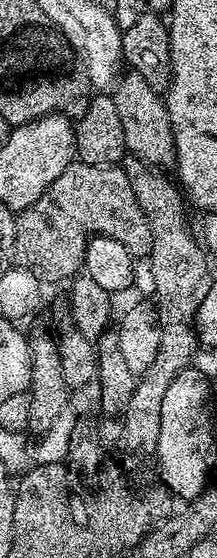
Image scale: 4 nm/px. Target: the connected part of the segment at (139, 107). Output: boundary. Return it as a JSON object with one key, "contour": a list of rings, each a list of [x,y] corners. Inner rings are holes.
{"contour":[[[128,71],[117,80],[114,86],[114,98],[118,107],[119,121],[122,122],[127,152],[148,165],[175,166],[176,148],[168,106],[158,90],[150,87],[150,83],[142,79],[142,75]]]}

